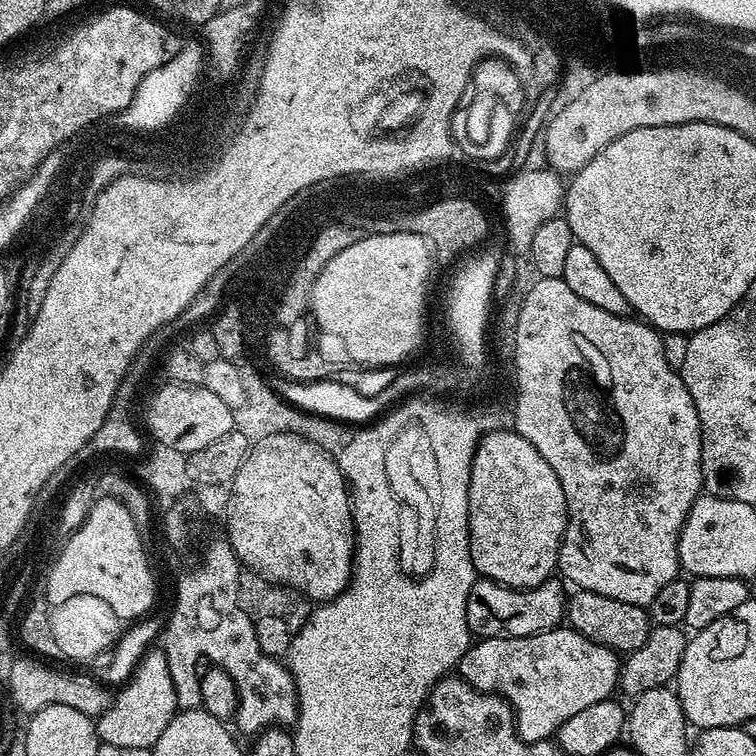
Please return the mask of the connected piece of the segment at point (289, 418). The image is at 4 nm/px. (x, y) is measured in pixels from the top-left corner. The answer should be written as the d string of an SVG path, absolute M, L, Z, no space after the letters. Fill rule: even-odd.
M256 380L247 381L247 396L245 402L232 414L234 428L241 431L251 442L270 438L270 434L298 434L310 442L314 442L322 450L338 454L342 449L349 447L354 440L354 432L347 423L329 420L324 416L316 416L312 412L304 412L285 400L278 391L259 384ZM353 436L353 440L352 440ZM352 440L352 441L351 441Z

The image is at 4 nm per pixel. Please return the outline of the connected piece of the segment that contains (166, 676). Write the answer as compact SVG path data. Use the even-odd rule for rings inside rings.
M150 650L136 667L136 673L115 693L112 707L95 721L99 739L105 744L151 749L162 738L162 730L170 726L178 707L175 700L174 684L166 654L161 650Z

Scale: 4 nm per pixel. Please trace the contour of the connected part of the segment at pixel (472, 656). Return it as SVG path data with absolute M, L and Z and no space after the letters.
M557 626L549 632L539 632L533 636L489 636L477 639L460 657L458 675L471 688L504 697L516 717L517 734L527 744L533 744L548 740L551 732L552 735L559 733L561 726L574 718L578 710L586 710L586 706L594 706L594 702L609 699L620 683L621 663L621 657L611 648L587 640L571 626Z

